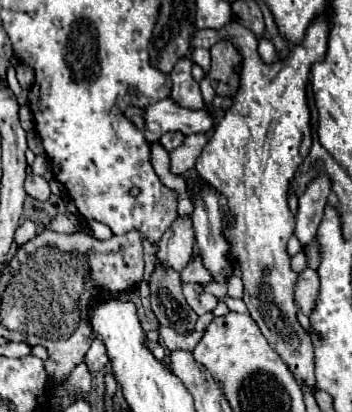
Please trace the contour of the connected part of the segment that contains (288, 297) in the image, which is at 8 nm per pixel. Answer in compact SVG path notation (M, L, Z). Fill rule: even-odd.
M321 16L307 28L305 40L291 46L291 56L271 66L261 62L255 42L249 40L249 30L235 20L221 30L195 30L191 34L191 48L210 49L223 38L237 44L243 54L239 92L197 158L197 174L229 202L223 212L223 234L230 242L231 262L234 268L241 270L245 284L243 300L251 318L257 322L269 346L287 364L295 380L309 386L313 394L317 394L313 386L313 342L297 320L295 284L299 272L293 272L291 256L287 254L287 240L295 230L287 194L289 180L311 148L305 84L311 64L323 60L327 52L327 36L329 20ZM229 218L235 218L233 228L227 228Z

